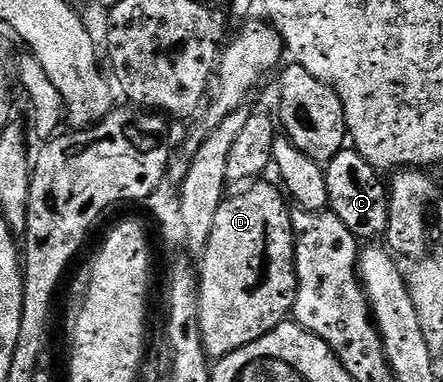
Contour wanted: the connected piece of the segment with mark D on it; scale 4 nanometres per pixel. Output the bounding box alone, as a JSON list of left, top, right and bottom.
[198,179,296,359]

